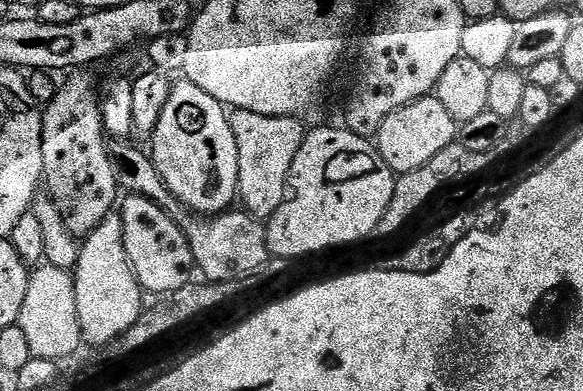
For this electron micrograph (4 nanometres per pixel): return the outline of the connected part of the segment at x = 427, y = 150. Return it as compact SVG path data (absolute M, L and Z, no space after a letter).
M435 94L406 105L402 109L394 109L386 121L378 129L374 137L376 152L386 161L386 165L397 176L410 173L414 169L422 169L426 161L438 157L442 149L446 149L451 143L457 142L458 124L454 117L450 117L446 105L438 101Z

